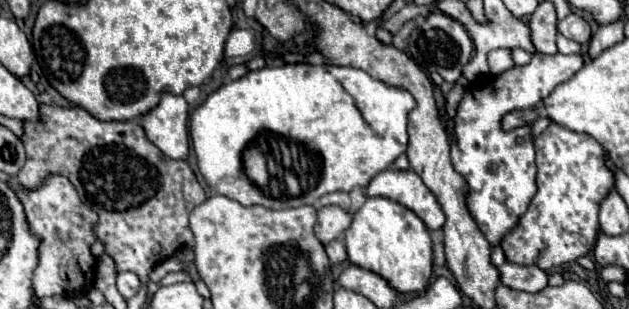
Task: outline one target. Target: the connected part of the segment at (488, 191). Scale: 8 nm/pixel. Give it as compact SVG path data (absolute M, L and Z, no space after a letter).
M533 54L531 62L525 66L513 66L497 76L489 76L481 82L471 82L463 92L463 100L457 106L455 118L447 120L453 168L467 182L467 208L491 246L499 246L505 234L517 226L519 218L529 208L533 194L537 192L531 126L503 130L501 120L509 112L535 108L561 82L573 78L581 66L581 54Z

